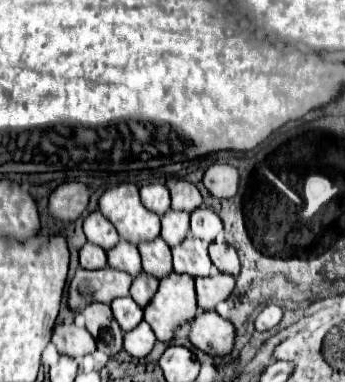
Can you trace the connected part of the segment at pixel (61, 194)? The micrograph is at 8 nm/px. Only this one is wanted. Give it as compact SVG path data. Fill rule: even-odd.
M69 181L59 185L49 197L49 213L61 221L75 221L89 205L87 185Z

